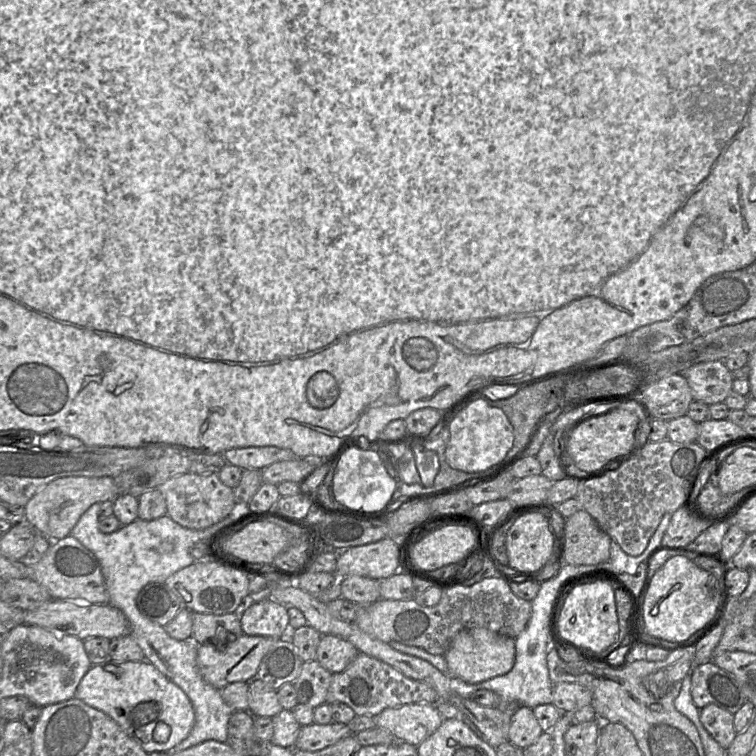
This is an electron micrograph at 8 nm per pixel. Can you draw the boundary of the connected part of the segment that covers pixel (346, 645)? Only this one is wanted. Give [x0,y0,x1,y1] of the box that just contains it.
[316,635,359,674]

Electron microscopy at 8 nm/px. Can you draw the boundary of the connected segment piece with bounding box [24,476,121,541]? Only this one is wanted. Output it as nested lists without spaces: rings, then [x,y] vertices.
[[[62,477],[48,483],[24,506],[25,522],[50,541],[70,535],[82,514],[94,503],[114,500],[121,494],[111,477]]]

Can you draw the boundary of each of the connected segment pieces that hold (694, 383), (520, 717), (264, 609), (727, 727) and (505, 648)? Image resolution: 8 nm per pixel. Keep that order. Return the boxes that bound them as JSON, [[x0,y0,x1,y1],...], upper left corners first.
[[679,361,733,403],[508,705,543,748],[240,599,289,638],[699,704,737,750],[444,628,515,683]]

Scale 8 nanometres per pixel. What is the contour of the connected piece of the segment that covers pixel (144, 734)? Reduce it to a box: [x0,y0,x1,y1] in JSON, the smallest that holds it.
[74,660,195,754]

